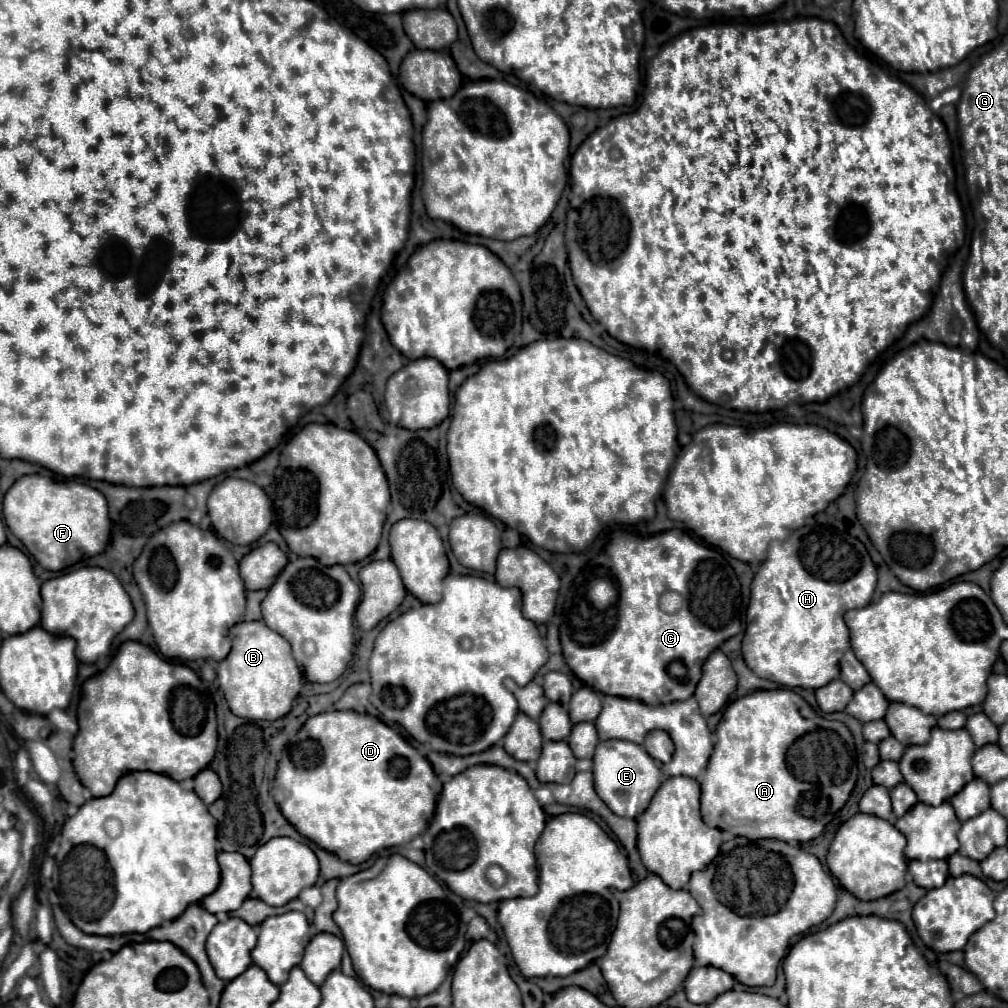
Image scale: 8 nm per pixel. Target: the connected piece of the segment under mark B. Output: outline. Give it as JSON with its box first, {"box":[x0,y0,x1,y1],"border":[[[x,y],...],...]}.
{"box":[218,621,302,721],"border":[[[262,621],[238,623],[236,627],[232,627],[230,639],[232,639],[232,651],[218,665],[218,685],[232,713],[246,721],[276,721],[284,717],[292,709],[292,701],[298,697],[300,687],[302,687],[302,673],[292,657],[290,643],[282,635],[272,631],[268,625],[264,625]]]}

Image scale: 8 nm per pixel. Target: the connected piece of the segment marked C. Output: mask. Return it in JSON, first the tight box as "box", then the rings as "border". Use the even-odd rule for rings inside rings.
{"box":[560,529,742,705],"border":[[[670,529],[670,531],[664,531],[664,533],[658,533],[658,535],[652,535],[652,537],[634,537],[634,535],[624,535],[624,533],[614,533],[608,547],[606,547],[606,553],[604,555],[598,555],[596,557],[596,565],[600,571],[606,571],[608,577],[612,579],[612,583],[616,585],[618,589],[618,601],[612,603],[610,607],[606,609],[596,609],[594,605],[586,605],[586,599],[580,599],[576,597],[576,605],[578,607],[572,607],[570,609],[570,615],[562,621],[560,625],[560,641],[562,641],[562,649],[564,649],[564,659],[568,663],[568,667],[576,673],[578,679],[582,679],[588,687],[592,687],[594,691],[600,691],[604,695],[616,695],[616,697],[626,697],[626,699],[636,699],[636,701],[642,701],[642,703],[648,703],[648,705],[664,705],[664,703],[672,703],[672,701],[684,701],[688,697],[694,695],[694,689],[702,677],[702,665],[704,665],[704,659],[708,659],[708,655],[720,645],[724,643],[726,639],[738,635],[742,631],[742,621],[740,621],[740,613],[738,613],[738,599],[736,599],[736,587],[740,587],[732,567],[728,565],[728,561],[724,559],[724,555],[718,551],[718,549],[712,549],[708,545],[702,545],[702,543],[696,543],[686,531],[682,529]]]}

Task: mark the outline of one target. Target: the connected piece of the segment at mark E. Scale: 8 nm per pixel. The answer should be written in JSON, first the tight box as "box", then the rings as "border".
{"box":[594,739,662,817],"border":[[[622,739],[598,743],[594,755],[594,785],[600,799],[620,817],[638,817],[650,803],[656,789],[662,785],[660,767],[644,751],[642,745]]]}

